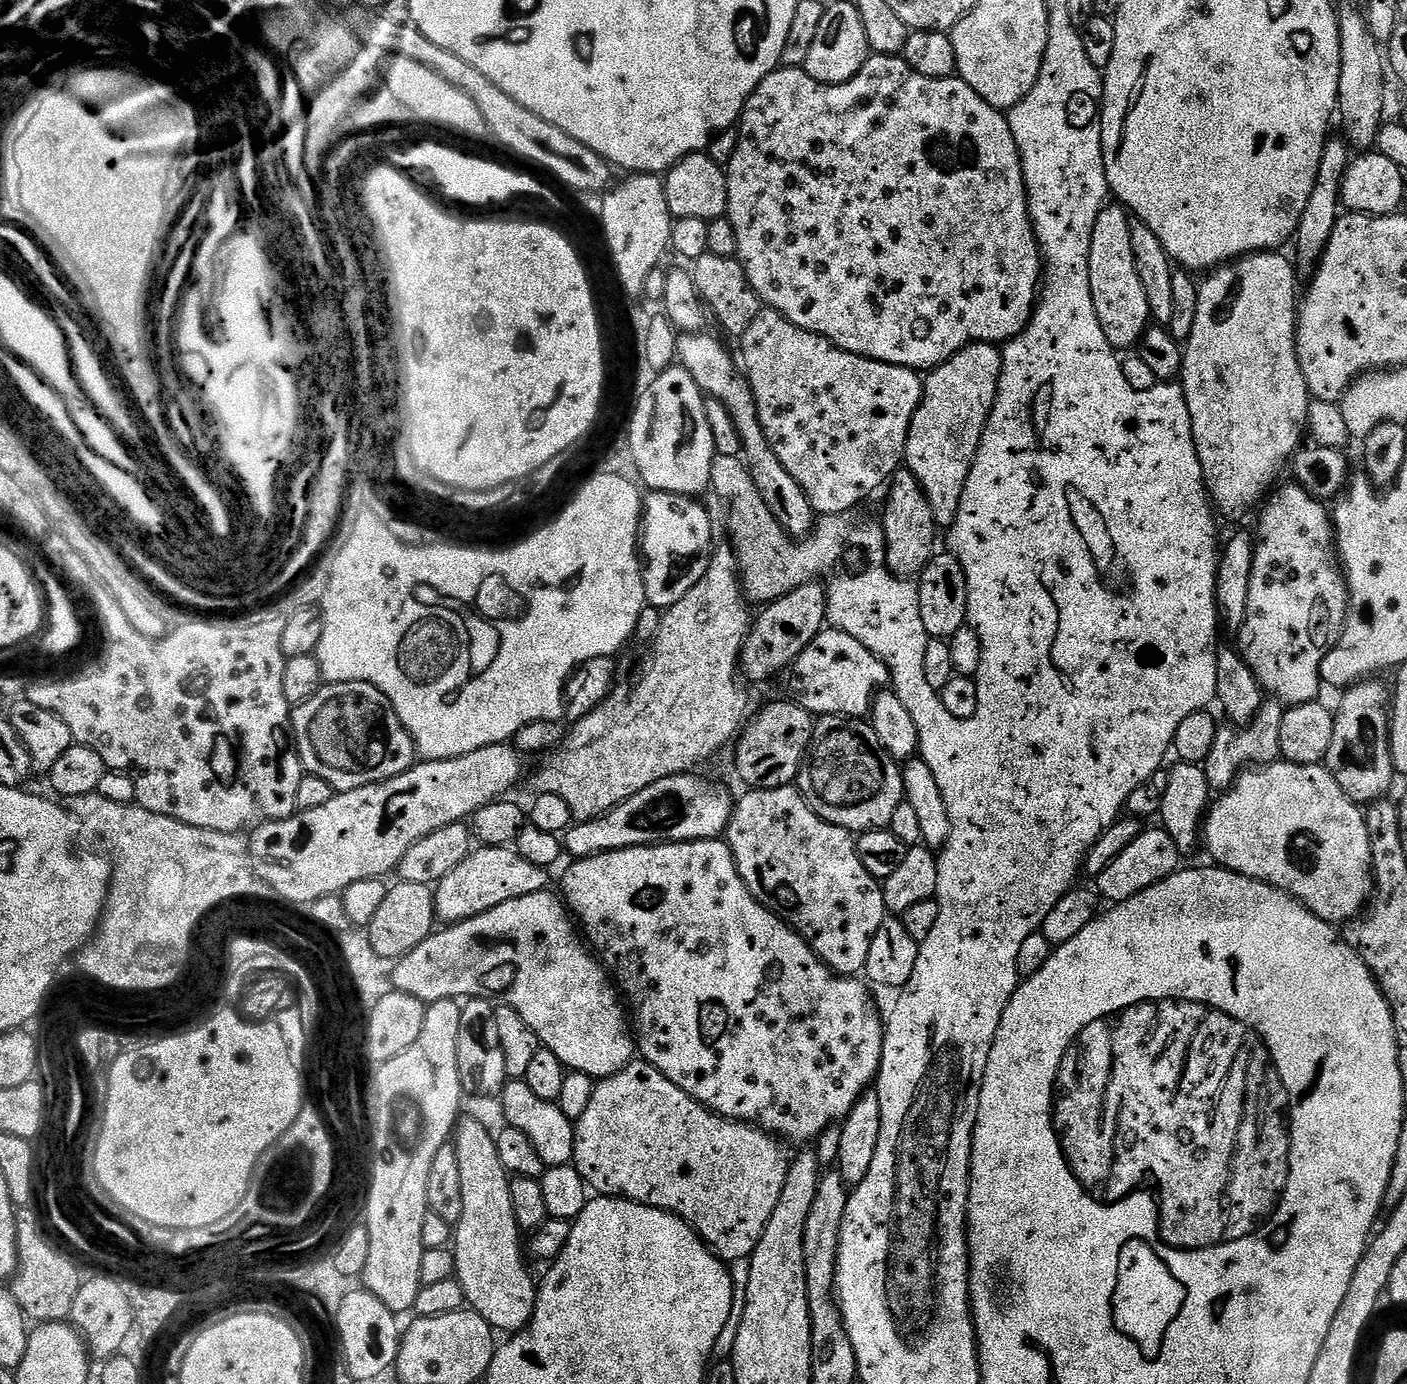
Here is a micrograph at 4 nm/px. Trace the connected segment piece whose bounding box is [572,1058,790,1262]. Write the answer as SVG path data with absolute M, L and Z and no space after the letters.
M643 1058L633 1059L621 1072L615 1072L612 1076L605 1076L599 1081L590 1094L590 1103L586 1106L582 1118L575 1120L576 1137L574 1138L574 1154L572 1164L578 1170L593 1193L602 1196L615 1196L621 1200L633 1200L635 1204L645 1204L651 1208L657 1208L663 1212L673 1212L678 1218L682 1218L700 1235L700 1239L725 1262L738 1259L748 1260L752 1251L758 1246L762 1234L766 1230L766 1222L770 1222L770 1214L774 1214L774 1206L778 1206L778 1198L782 1195L782 1186L786 1186L786 1174L790 1163L789 1153L784 1153L785 1145L779 1139L773 1138L769 1133L743 1122L728 1120L725 1116L717 1116L706 1106L702 1106L686 1090L674 1086L666 1074L649 1064Z

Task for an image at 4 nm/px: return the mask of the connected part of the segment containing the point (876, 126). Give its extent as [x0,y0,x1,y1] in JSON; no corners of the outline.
[726,55,1042,370]

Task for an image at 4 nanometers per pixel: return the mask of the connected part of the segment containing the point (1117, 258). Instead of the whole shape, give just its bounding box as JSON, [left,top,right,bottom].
[1090,202,1150,350]

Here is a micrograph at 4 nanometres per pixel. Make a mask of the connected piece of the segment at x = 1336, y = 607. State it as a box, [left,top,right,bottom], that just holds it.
[1238,482,1348,706]

